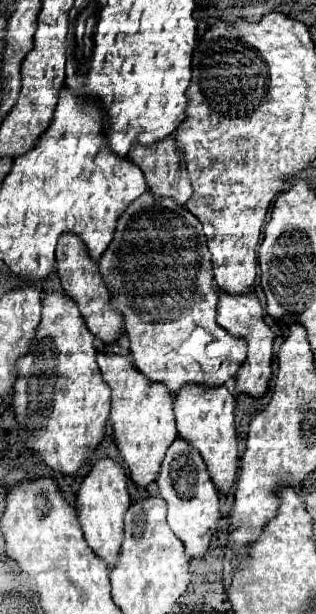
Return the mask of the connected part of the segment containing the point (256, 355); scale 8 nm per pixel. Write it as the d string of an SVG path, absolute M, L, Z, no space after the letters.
M220 293L220 303L218 303L218 323L232 333L234 337L240 337L248 345L248 359L246 363L238 369L236 375L236 389L234 395L246 393L254 399L260 399L266 395L270 389L270 379L272 379L272 343L274 343L274 333L272 329L264 323L262 317L262 307L258 303L258 297L254 293L246 295L228 295Z

